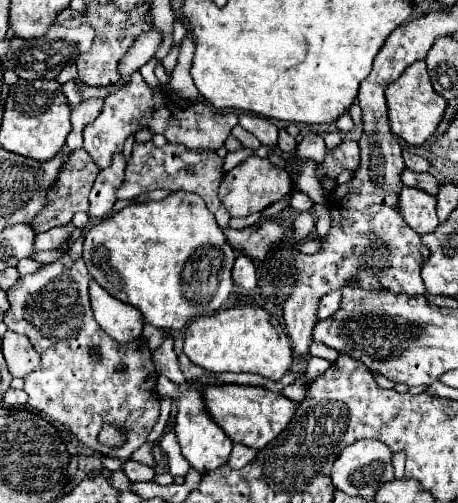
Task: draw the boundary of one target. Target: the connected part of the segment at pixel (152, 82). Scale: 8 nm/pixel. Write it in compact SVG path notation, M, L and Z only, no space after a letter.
M156 60L146 62L146 64L140 68L140 74L142 74L144 82L146 82L152 90L160 90L160 82L158 82L158 78L154 76L154 66L156 66Z

